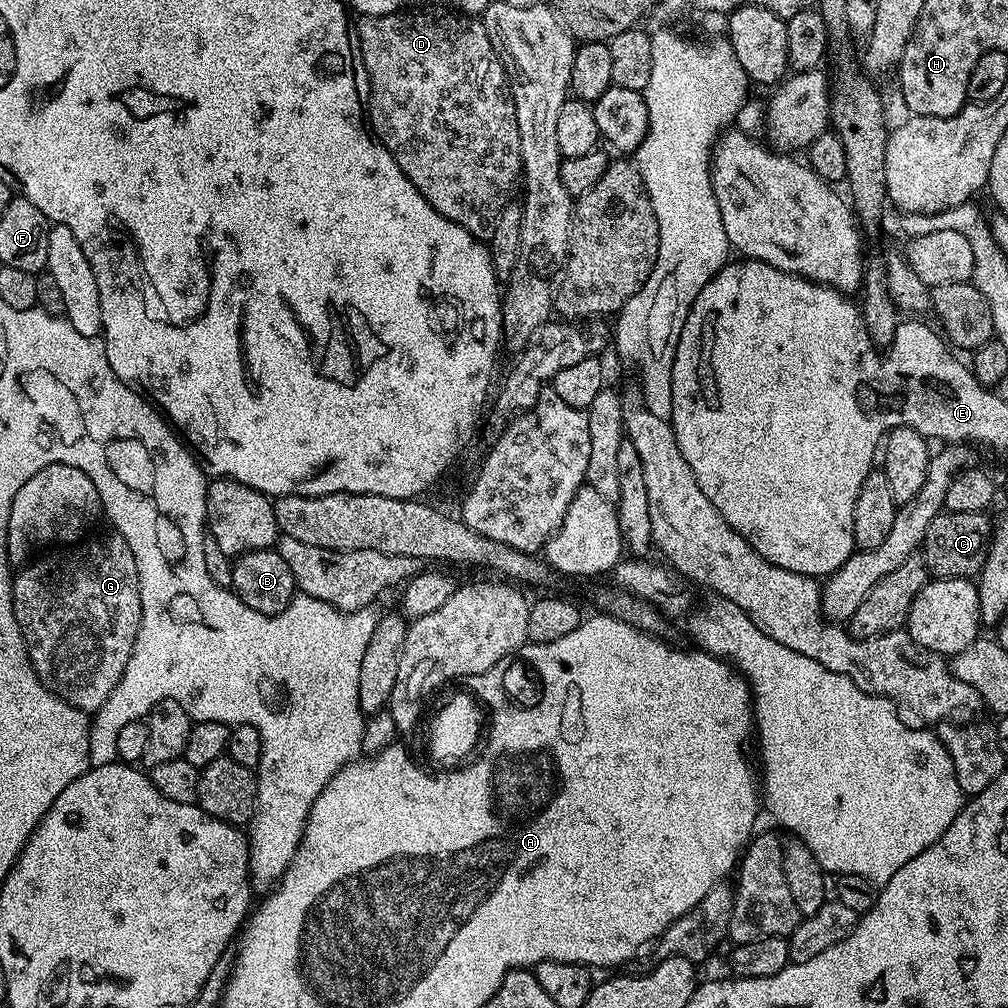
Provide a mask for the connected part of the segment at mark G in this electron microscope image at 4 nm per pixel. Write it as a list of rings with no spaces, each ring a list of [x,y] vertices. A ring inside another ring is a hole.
[[[119,534],[111,535],[100,536],[97,540],[85,539],[77,552],[68,552],[65,556],[33,559],[12,578],[14,614],[24,635],[32,668],[51,692],[68,700],[70,706],[89,714],[100,708],[118,686],[142,622],[142,598],[134,554],[126,538]]]

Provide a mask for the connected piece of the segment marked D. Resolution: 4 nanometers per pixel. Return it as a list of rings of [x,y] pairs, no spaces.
[[[401,10],[398,12],[391,12],[385,16],[360,16],[357,19],[357,24],[354,24],[354,44],[358,49],[358,60],[364,63],[364,72],[368,75],[368,92],[366,88],[366,120],[370,125],[371,131],[374,133],[375,139],[384,145],[384,149],[396,159],[396,165],[408,175],[408,180],[413,184],[420,193],[431,202],[432,208],[441,212],[448,220],[457,222],[462,221],[465,228],[469,230],[477,230],[484,224],[484,216],[489,218],[495,217],[497,213],[505,207],[506,201],[504,199],[508,196],[508,191],[512,187],[517,187],[518,181],[522,176],[522,169],[520,166],[520,143],[518,142],[518,118],[516,117],[516,104],[512,101],[512,90],[510,87],[510,76],[504,73],[504,64],[500,61],[501,53],[498,51],[497,45],[493,44],[492,39],[488,36],[488,31],[484,25],[483,19],[477,18],[472,14],[461,14],[456,10],[447,10],[448,12],[440,12],[435,16],[432,12],[408,12],[409,10]]]

